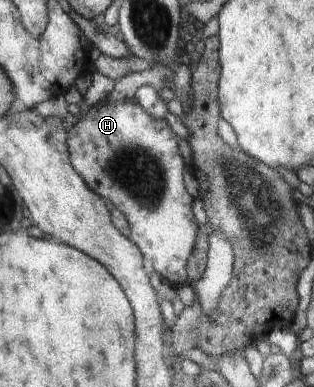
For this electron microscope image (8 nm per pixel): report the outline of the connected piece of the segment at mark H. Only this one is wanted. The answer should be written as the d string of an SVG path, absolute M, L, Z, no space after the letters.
M133 97L121 102L106 99L94 105L83 118L69 131L69 150L74 169L90 189L111 201L112 207L126 216L131 227L131 240L142 250L148 266L172 282L187 281L203 312L212 316L233 274L233 247L230 247L228 265L222 261L218 265L208 263L202 279L189 281L186 264L194 249L200 225L192 211L193 197L184 186L183 159L178 150L177 135L165 119L154 121L138 103L134 103Z

